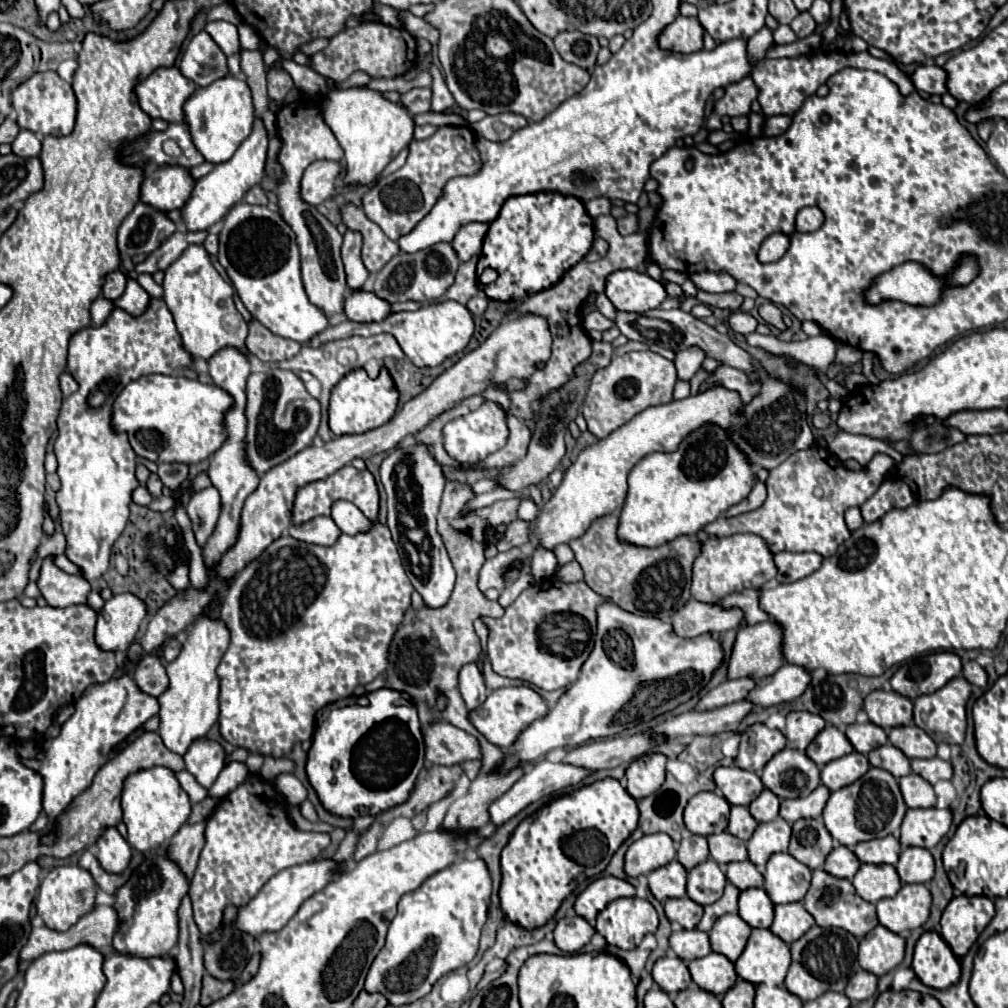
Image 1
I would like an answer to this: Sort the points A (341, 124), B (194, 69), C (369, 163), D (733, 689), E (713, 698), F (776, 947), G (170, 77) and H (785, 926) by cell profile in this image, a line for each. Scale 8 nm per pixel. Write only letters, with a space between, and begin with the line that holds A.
A C
B
D E
F
G
H

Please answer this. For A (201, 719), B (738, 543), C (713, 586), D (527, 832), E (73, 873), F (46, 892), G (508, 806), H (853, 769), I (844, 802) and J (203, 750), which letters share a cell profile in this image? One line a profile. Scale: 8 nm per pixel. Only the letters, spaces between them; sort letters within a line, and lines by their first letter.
A
B C
D
E F
G
H
I
J

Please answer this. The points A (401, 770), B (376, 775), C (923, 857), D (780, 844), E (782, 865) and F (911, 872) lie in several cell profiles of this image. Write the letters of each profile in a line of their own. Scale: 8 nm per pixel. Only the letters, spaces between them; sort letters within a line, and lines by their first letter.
A B
C F
D
E

